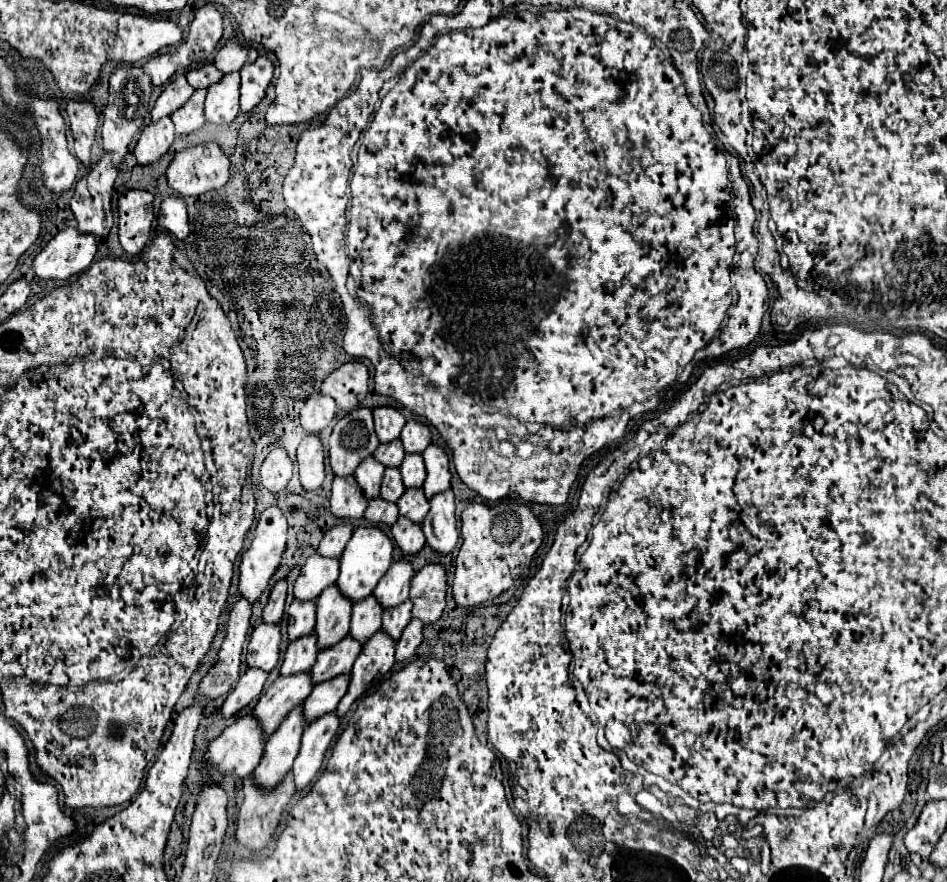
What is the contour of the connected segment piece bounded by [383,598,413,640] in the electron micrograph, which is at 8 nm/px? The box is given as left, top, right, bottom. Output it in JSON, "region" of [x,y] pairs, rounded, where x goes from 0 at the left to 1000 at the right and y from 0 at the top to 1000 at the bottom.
{"region":[[[430,678],[426,685],[417,689],[409,689],[404,694],[404,714],[409,714],[409,719],[413,719],[417,726],[421,726],[426,712],[434,703],[434,687],[436,683]]]}

